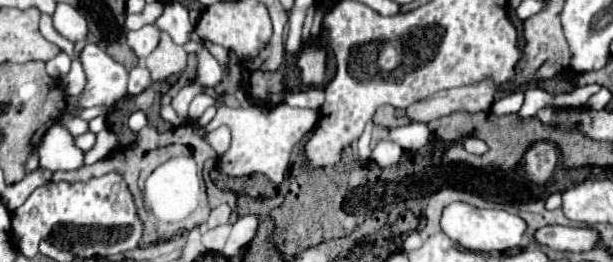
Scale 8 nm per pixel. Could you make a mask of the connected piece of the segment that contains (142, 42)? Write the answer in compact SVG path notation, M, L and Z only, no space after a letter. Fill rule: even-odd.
M144 26L140 30L126 32L128 46L134 50L138 60L144 60L156 48L158 38L160 38L160 30L156 26Z

